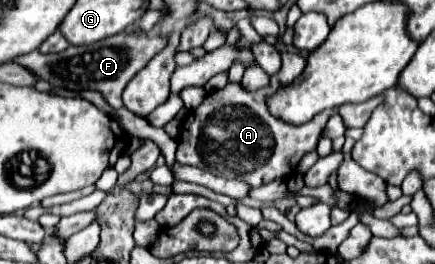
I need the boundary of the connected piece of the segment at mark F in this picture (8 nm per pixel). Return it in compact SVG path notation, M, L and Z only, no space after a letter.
M124 30L90 46L68 46L60 54L40 54L38 50L16 58L18 64L32 70L40 80L52 82L70 90L100 90L112 108L122 108L122 90L158 52L168 46L168 36L150 36L134 30Z

